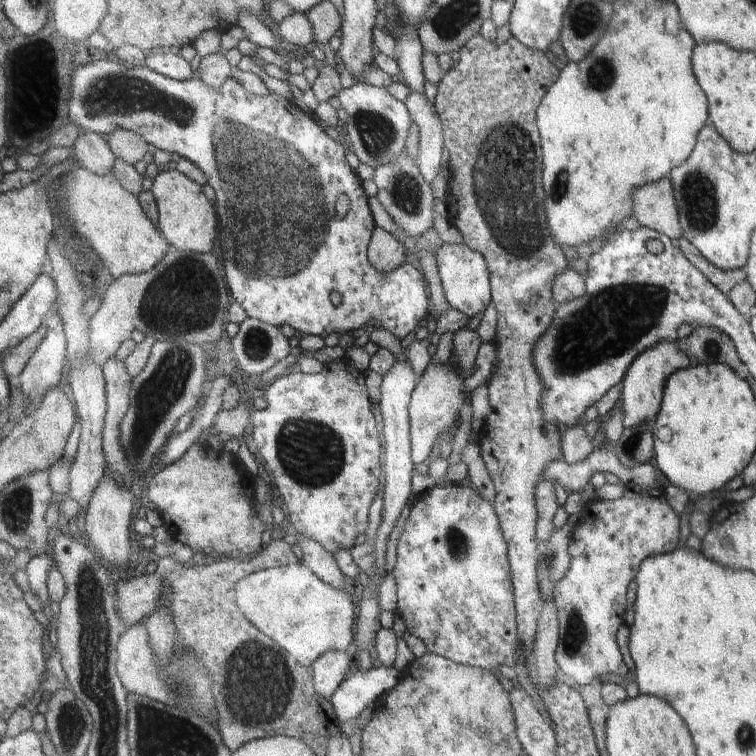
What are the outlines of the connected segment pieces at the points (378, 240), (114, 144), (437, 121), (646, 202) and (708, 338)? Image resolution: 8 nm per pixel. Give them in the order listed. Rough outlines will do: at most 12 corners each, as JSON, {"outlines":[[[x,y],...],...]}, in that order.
{"outlines":[[[378,227],[368,256],[387,273],[408,263],[403,242]],[[113,132],[108,144],[116,159],[133,166],[152,149],[140,135]],[[424,94],[405,104],[419,126],[418,168],[433,190],[444,125]],[[668,178],[631,192],[633,218],[674,242],[683,236]],[[693,326],[675,346],[693,363],[749,373],[733,342],[717,328]]]}

